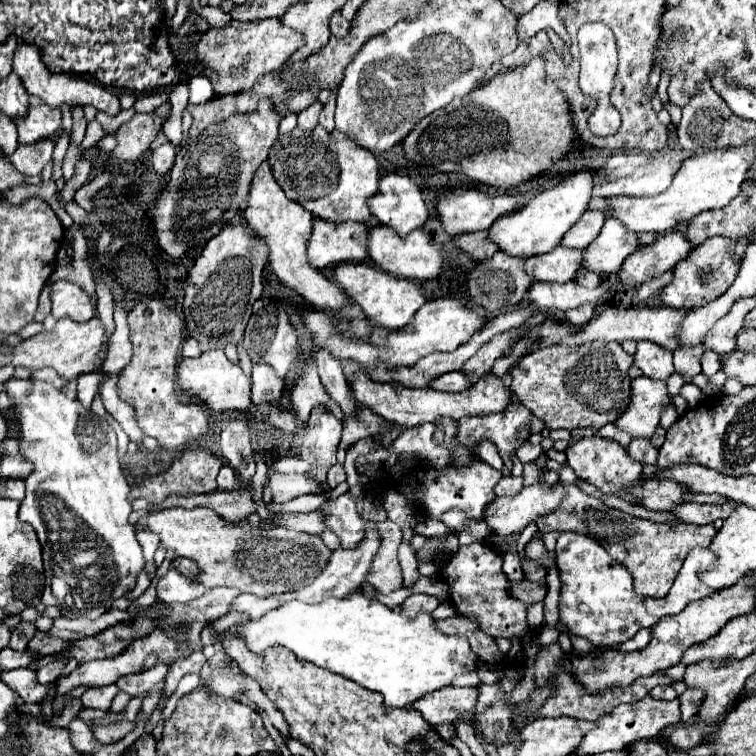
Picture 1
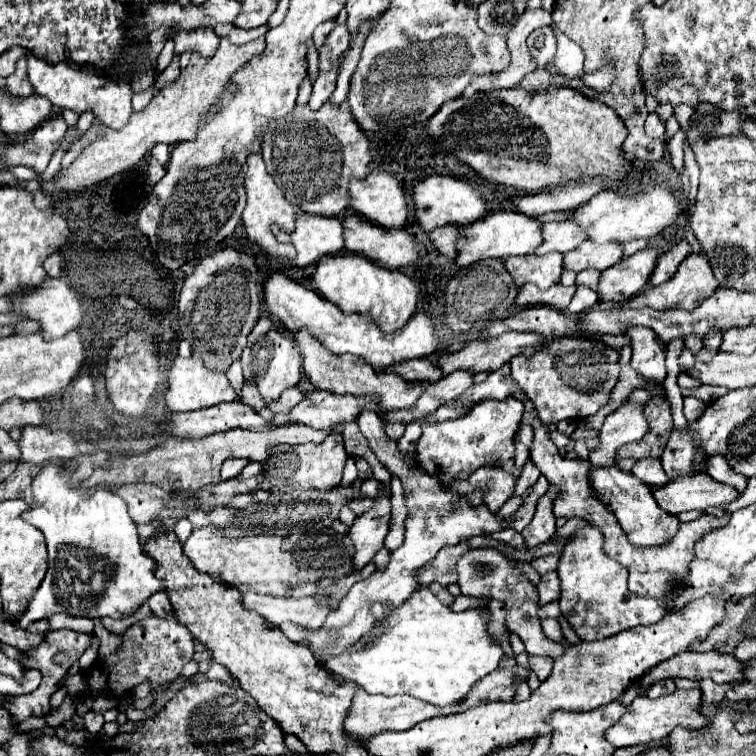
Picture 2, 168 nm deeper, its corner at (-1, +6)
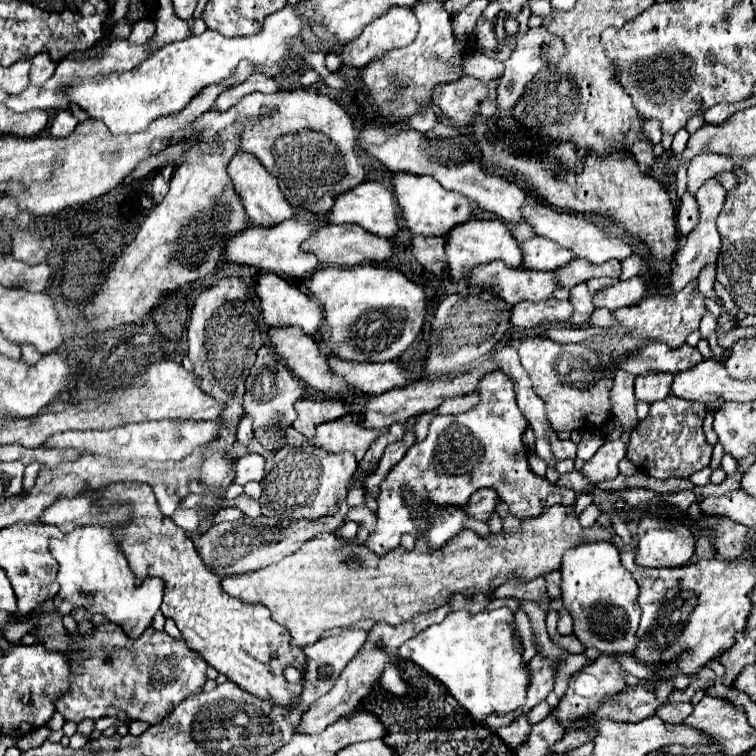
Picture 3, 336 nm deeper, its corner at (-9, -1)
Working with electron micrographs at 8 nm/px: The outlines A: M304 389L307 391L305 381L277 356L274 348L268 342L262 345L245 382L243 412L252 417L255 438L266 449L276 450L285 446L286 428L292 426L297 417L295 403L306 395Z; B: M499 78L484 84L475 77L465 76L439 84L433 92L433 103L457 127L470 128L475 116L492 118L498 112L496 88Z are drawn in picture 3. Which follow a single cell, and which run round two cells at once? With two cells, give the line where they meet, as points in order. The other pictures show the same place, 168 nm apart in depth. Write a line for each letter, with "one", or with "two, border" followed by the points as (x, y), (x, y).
A: one
B: one

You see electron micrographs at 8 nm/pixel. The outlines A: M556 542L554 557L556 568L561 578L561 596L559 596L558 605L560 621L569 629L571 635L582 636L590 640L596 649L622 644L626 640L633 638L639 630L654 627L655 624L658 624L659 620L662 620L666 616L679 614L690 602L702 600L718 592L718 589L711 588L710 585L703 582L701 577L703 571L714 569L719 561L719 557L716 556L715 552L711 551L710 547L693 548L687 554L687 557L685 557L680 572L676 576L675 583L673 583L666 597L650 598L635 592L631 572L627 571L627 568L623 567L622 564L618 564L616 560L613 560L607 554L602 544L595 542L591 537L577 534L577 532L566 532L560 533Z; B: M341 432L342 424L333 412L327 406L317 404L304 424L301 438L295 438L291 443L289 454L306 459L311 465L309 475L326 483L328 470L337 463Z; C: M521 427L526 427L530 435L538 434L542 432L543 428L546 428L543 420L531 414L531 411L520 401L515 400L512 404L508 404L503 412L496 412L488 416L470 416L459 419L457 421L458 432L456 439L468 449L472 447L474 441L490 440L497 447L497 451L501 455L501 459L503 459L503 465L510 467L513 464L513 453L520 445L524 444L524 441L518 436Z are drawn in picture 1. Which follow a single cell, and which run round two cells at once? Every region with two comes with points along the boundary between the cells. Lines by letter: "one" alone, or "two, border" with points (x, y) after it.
A: one
B: one
C: one

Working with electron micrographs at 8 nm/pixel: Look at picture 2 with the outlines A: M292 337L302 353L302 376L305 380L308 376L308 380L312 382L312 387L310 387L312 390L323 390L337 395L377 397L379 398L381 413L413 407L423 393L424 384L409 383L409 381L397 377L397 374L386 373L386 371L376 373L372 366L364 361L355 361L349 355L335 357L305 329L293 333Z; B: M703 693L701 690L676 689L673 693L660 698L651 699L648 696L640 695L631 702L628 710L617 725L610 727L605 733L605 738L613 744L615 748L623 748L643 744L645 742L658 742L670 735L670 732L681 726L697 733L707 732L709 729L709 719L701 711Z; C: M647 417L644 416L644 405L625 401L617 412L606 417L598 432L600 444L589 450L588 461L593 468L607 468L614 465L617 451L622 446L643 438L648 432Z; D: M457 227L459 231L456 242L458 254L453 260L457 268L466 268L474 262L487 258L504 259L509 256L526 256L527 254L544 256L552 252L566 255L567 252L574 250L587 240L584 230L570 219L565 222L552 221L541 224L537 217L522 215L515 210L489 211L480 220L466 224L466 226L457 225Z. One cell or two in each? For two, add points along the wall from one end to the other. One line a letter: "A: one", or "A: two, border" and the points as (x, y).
A: one
B: one
C: one
D: two, border (543, 224), (540, 227), (540, 243), (534, 250), (534, 253)

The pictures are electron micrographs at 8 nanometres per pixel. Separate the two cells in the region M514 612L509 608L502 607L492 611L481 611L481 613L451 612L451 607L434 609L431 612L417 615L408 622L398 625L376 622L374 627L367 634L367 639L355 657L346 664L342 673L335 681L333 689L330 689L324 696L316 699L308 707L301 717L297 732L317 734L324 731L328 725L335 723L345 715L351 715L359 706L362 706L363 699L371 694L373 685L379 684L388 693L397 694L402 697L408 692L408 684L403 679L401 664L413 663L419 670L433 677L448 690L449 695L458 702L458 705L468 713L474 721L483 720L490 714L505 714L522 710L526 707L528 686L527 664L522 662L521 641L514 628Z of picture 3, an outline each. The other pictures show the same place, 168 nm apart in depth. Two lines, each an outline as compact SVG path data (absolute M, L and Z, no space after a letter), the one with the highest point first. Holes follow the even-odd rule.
M444 605L443 607L434 609L431 612L417 615L408 622L398 625L390 625L389 623L376 622L374 627L367 634L367 639L361 649L358 650L355 657L346 664L342 673L335 681L333 689L330 689L324 696L316 699L314 703L308 707L301 717L300 725L297 726L297 732L307 734L317 734L324 731L328 725L335 723L338 719L345 715L351 715L359 706L362 706L363 699L371 694L373 685L377 684L379 674L385 670L385 666L392 660L395 660L397 651L404 642L413 639L418 633L430 627L430 625L441 623L450 614L451 607Z
M502 607L481 613L450 612L441 623L430 625L399 647L395 660L377 680L388 693L402 697L408 692L401 664L413 663L448 690L449 695L474 721L490 714L505 714L526 707L527 664L522 662L521 641L514 628L514 612Z

